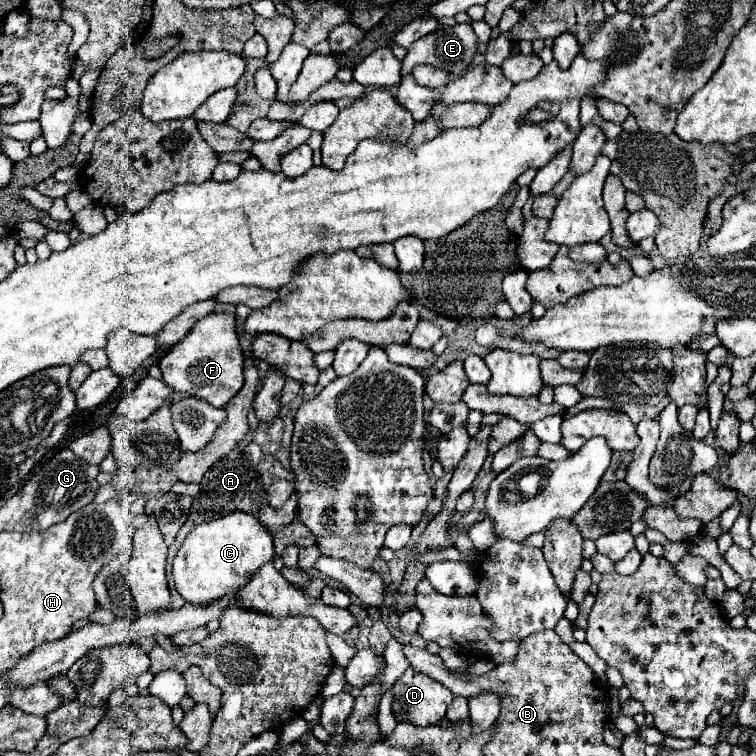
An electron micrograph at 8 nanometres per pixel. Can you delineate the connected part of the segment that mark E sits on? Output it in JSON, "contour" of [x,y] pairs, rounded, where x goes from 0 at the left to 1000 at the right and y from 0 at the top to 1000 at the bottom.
{"contour":[[[619,30],[611,33],[598,33],[598,36],[585,36],[582,41],[566,44],[561,49],[556,49],[542,65],[540,73],[534,75],[534,86],[532,86],[532,99],[537,102],[540,97],[545,97],[545,91],[550,86],[571,86],[579,91],[587,91],[598,99],[608,99],[616,94],[616,89],[622,86],[622,81],[627,78],[630,67],[632,67],[632,49],[624,41],[624,36]]]}

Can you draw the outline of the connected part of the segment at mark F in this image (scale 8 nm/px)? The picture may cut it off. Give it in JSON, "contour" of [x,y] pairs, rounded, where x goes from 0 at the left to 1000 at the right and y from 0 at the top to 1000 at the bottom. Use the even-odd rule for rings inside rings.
{"contour":[[[288,411],[265,422],[259,433],[233,454],[214,475],[214,504],[238,520],[259,522],[283,538],[299,538],[299,533],[320,515],[320,462],[312,443],[312,417]]]}

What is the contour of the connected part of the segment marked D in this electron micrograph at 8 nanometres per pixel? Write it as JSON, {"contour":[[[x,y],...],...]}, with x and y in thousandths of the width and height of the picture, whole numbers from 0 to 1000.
{"contour":[[[537,885],[519,909],[519,943],[524,954],[545,954],[566,962],[587,951],[601,919],[571,896]]]}

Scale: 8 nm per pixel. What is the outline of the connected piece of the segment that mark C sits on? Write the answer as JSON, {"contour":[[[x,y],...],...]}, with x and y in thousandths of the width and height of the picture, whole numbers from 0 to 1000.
{"contour":[[[304,679],[278,692],[267,692],[249,705],[230,739],[228,761],[233,782],[249,798],[275,798],[294,790],[310,790],[310,782],[323,774],[331,761],[362,739],[362,721],[357,702],[331,679]]]}

